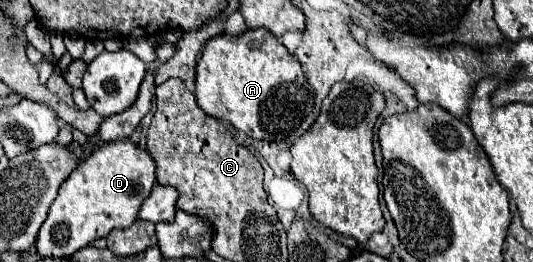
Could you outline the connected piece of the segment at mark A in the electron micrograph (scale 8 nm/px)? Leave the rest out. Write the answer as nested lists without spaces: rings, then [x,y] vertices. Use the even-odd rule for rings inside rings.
[[[251,29],[241,35],[215,35],[203,49],[197,63],[195,97],[207,115],[229,121],[253,139],[281,141],[313,109],[311,95],[303,91],[305,73],[301,63],[267,29]]]

